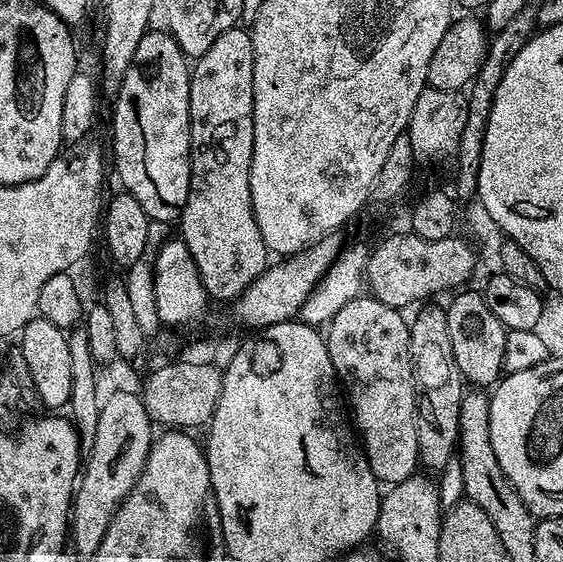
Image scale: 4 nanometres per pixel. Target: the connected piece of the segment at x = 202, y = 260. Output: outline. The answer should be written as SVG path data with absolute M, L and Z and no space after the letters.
M239 25L220 33L216 41L212 41L208 53L204 53L193 64L190 73L190 188L188 201L182 210L180 220L180 237L188 245L188 253L192 253L192 261L196 261L196 269L200 273L200 281L204 285L207 296L211 300L227 299L233 301L240 298L244 289L260 277L260 273L268 266L268 252L264 245L264 237L260 237L260 225L256 225L256 217L252 209L252 189L250 188L250 170L252 169L252 153L254 152L254 50L252 37L245 26Z

